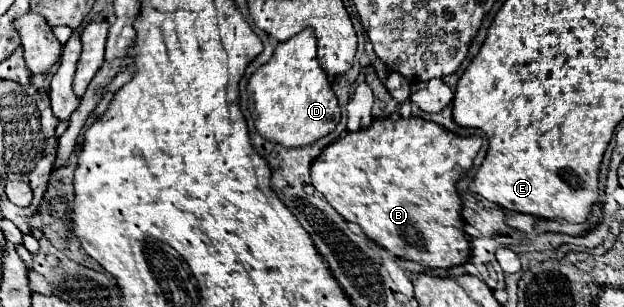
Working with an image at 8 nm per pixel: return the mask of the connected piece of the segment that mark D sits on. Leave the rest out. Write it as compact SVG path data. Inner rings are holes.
M310 27L280 43L272 59L250 77L248 89L252 91L258 133L284 147L312 145L332 133L340 121L340 107L324 69L318 65L316 35Z

